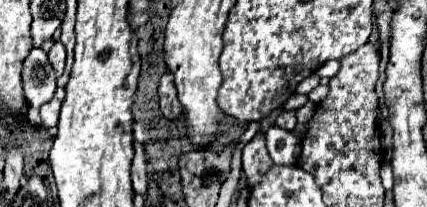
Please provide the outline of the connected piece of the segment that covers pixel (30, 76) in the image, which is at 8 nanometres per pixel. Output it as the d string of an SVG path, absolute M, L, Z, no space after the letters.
M33 48L23 68L23 90L31 108L41 108L55 94L57 78L55 70L47 60L47 52Z

